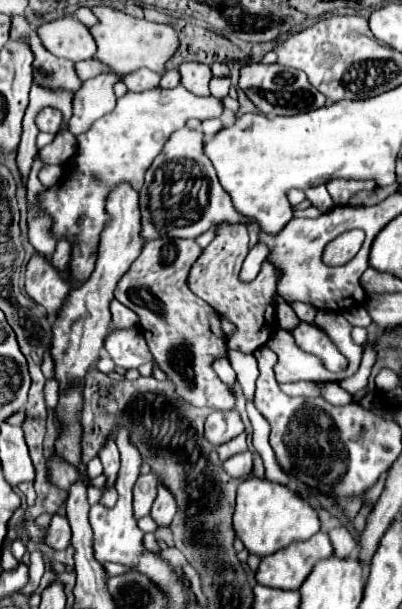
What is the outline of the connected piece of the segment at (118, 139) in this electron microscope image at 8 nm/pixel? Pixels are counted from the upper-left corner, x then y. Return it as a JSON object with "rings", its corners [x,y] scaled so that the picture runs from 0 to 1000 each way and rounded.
{"rings":[[[453,140],[433,146],[383,143],[353,153],[318,149],[294,163],[279,186],[244,195],[214,218],[194,222],[194,245],[159,271],[154,297],[95,320],[95,340],[129,356],[129,386],[139,396],[164,392],[179,406],[174,445],[194,461],[214,461],[244,425],[244,399],[254,376],[274,366],[264,327],[294,300],[323,300],[343,314],[363,287],[363,274],[403,248],[418,225],[463,205],[468,195],[527,195],[552,189],[552,169],[522,159],[488,159]]]}

